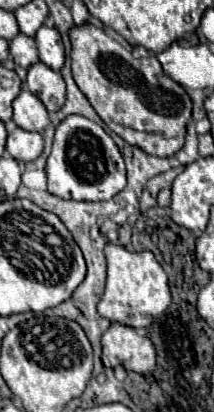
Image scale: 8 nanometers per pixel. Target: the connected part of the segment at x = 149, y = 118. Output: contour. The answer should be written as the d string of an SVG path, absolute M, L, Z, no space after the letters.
M94 25L74 27L70 31L70 41L72 41L72 77L76 85L80 87L80 91L88 97L90 105L96 109L100 119L114 133L118 133L128 145L136 145L148 155L172 157L174 153L178 153L184 145L186 125L192 119L192 103L184 87L174 83L170 77L166 77L158 59L156 57L144 57L144 59L132 57L126 45L112 39L104 29L98 29Z

